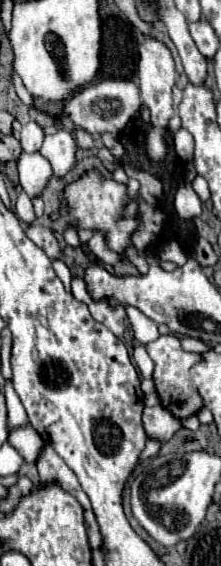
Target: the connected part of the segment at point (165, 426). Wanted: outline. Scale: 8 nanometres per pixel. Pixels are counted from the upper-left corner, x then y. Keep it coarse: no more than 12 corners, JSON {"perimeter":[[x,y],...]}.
{"perimeter":[[162,405],[144,407],[146,435],[166,443],[182,427]]}

